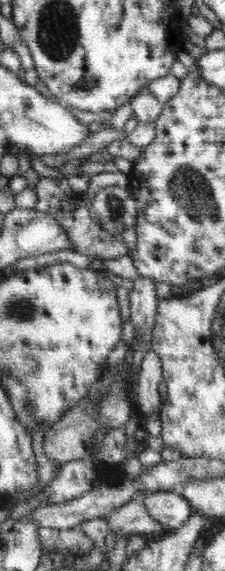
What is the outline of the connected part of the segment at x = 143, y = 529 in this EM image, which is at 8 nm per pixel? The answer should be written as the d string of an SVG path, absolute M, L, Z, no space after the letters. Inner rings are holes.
M132 499L120 507L114 508L104 517L109 530L113 533L141 534L148 538L162 537L173 529L160 525L143 506L141 500Z

